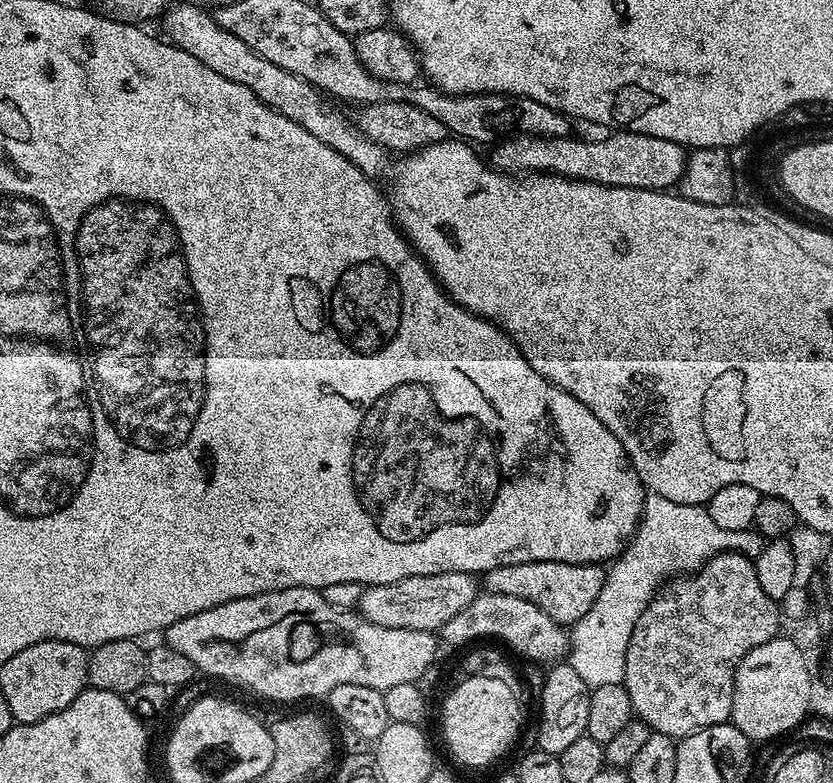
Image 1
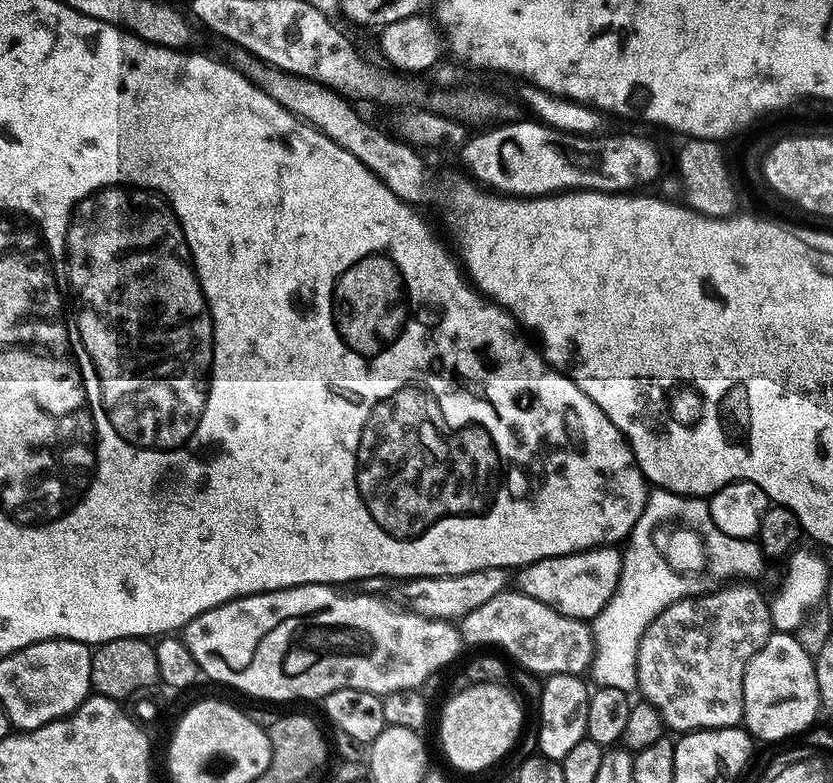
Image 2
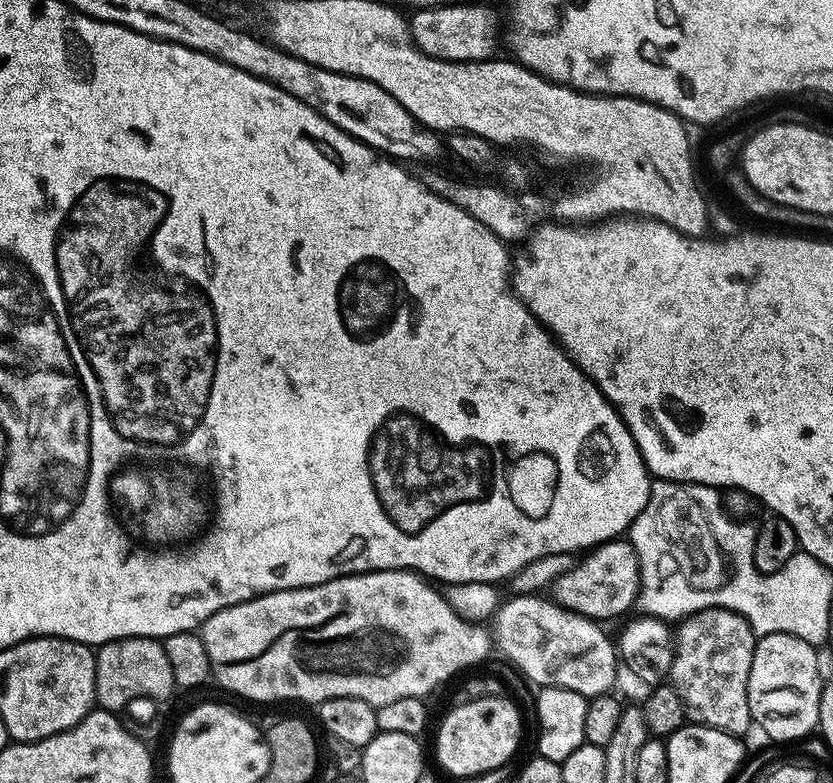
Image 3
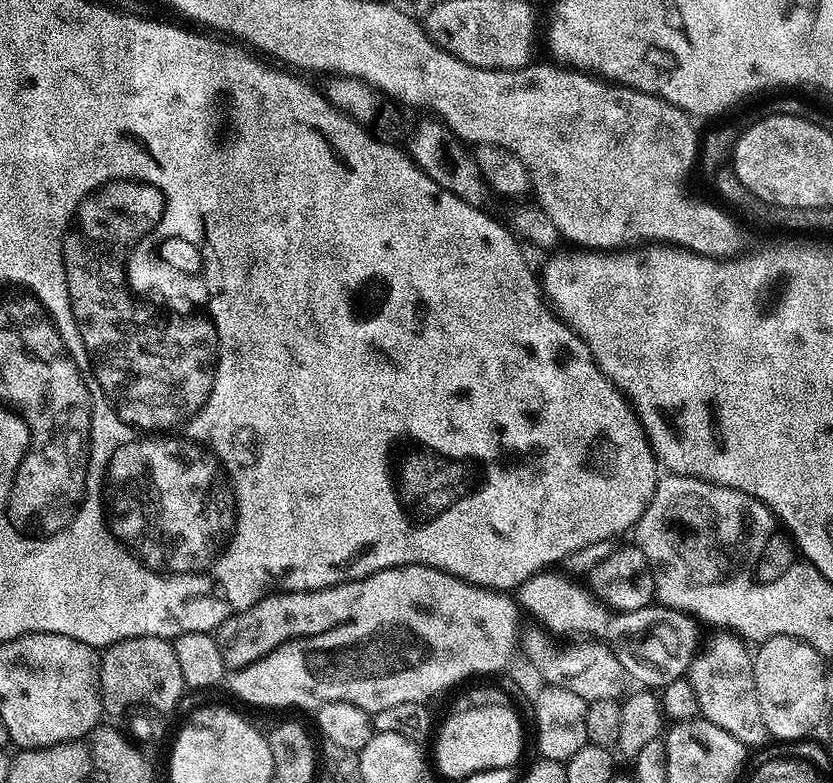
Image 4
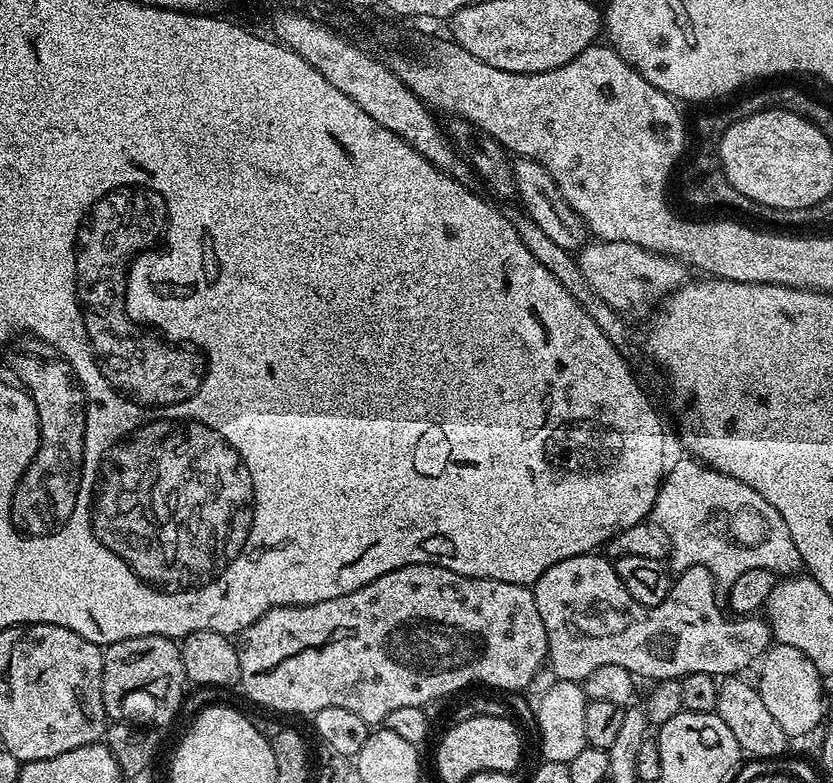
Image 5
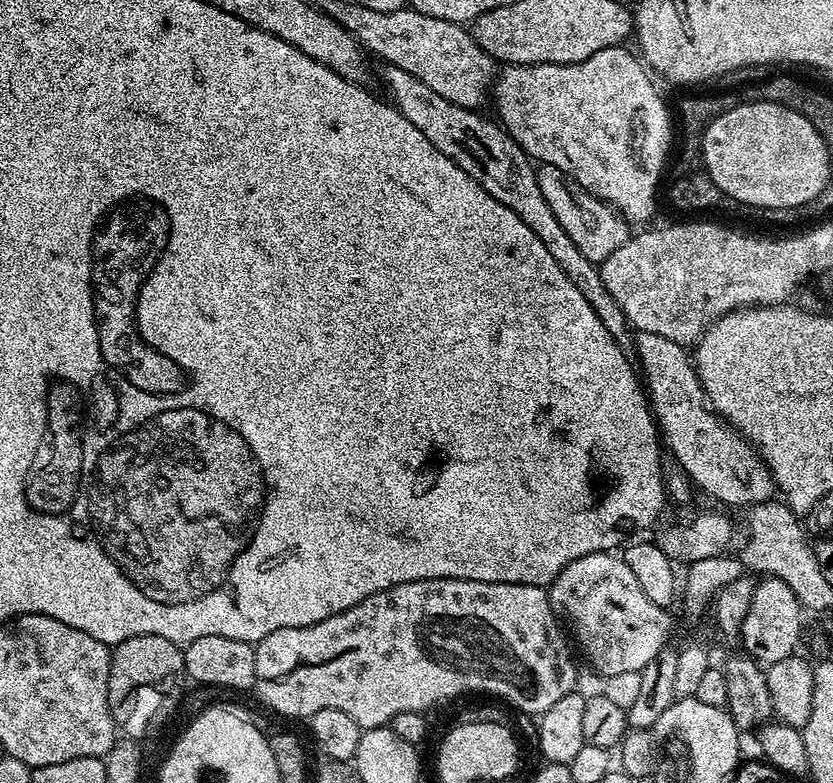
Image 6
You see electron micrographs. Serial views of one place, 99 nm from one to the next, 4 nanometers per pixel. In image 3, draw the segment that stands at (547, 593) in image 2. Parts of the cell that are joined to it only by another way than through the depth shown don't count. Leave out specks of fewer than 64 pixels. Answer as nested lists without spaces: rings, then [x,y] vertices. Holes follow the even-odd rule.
[[[624,538],[607,540],[605,544],[600,544],[591,549],[587,554],[581,555],[575,561],[572,569],[567,570],[557,580],[550,585],[551,599],[560,604],[566,610],[577,612],[579,616],[585,616],[597,622],[612,620],[615,616],[620,616],[628,607],[637,603],[640,595],[640,567],[638,566],[638,554],[634,546]]]

